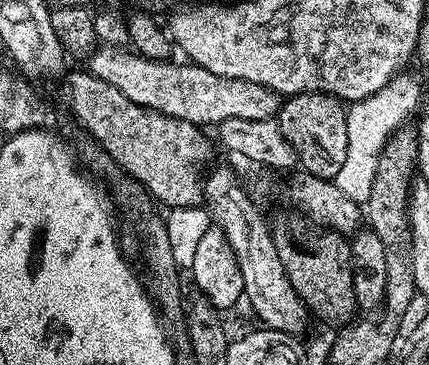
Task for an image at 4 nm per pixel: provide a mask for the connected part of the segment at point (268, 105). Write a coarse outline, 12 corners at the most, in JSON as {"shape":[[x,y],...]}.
{"shape":[[101,45],[86,66],[122,96],[208,128],[279,115],[262,84]]}

